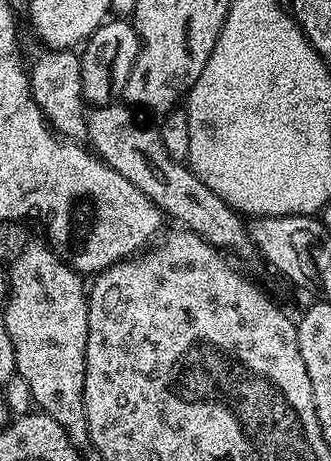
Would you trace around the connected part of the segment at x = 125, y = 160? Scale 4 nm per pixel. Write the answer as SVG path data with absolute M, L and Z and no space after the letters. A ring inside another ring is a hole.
M125 103L96 106L87 117L87 139L93 143L92 152L119 171L127 183L139 187L147 199L161 208L166 218L174 217L178 226L199 235L218 251L230 249L241 257L249 252L252 254L255 248L249 238L246 220L223 199L219 199L211 187L203 184L188 164L171 159L171 155L167 155L167 147L163 147L160 132L154 126L152 129L149 125L140 125L132 112L134 110Z

